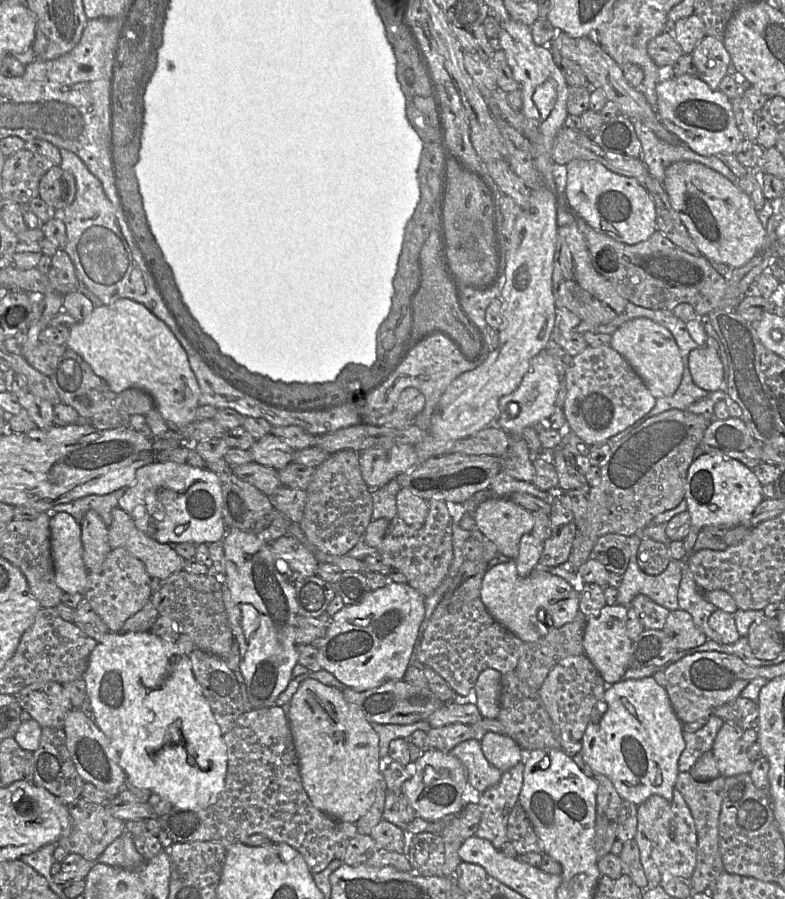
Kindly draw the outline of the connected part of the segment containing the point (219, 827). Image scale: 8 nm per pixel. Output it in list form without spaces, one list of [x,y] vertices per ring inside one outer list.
[[[282,706],[254,708],[242,713],[223,739],[227,747],[227,773],[224,788],[213,805],[202,810],[172,807],[167,814],[156,816],[148,802],[142,802],[129,790],[122,789],[107,808],[114,817],[123,821],[158,818],[162,830],[174,843],[209,841],[228,848],[235,843],[244,844],[253,834],[262,834],[273,843],[286,843],[300,852],[312,874],[323,871],[335,859],[336,844],[355,837],[357,828],[354,823],[329,817],[312,804],[302,785],[289,722]]]

